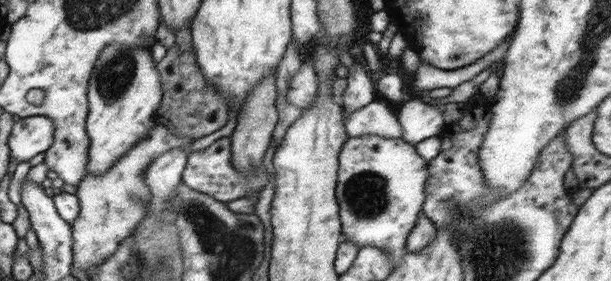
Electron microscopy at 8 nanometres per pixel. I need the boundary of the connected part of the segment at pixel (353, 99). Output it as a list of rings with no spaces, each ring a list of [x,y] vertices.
[[[354,59],[350,74],[347,76],[346,91],[341,96],[344,118],[374,101],[375,92],[375,82],[364,70],[364,63]]]

